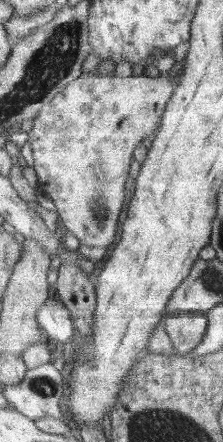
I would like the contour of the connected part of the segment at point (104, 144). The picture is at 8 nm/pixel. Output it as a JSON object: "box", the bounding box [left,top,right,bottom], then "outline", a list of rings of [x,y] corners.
{"box":[28,69,183,247],"outline":[[[183,69],[176,72],[174,77],[158,76],[156,78],[150,78],[141,74],[135,77],[117,78],[112,74],[104,77],[96,76],[96,71],[93,71],[90,75],[83,74],[81,78],[73,81],[68,87],[61,93],[58,93],[51,103],[44,105],[41,108],[40,113],[33,119],[33,126],[28,133],[29,142],[32,147],[32,158],[34,161],[34,168],[40,176],[41,188],[48,194],[50,199],[56,206],[56,212],[59,216],[60,225],[65,227],[72,233],[80,244],[89,247],[113,247],[113,243],[117,241],[117,235],[119,235],[119,217],[123,213],[123,205],[125,205],[125,191],[127,191],[127,179],[129,179],[129,169],[131,169],[131,159],[134,158],[134,149],[121,149],[121,141],[129,141],[129,137],[137,137],[137,133],[141,133],[141,139],[148,137],[153,138],[156,135],[159,126],[161,126],[161,120],[163,120],[163,113],[165,108],[171,100],[171,96],[175,93],[175,88],[179,86],[179,79],[182,77]]]}

